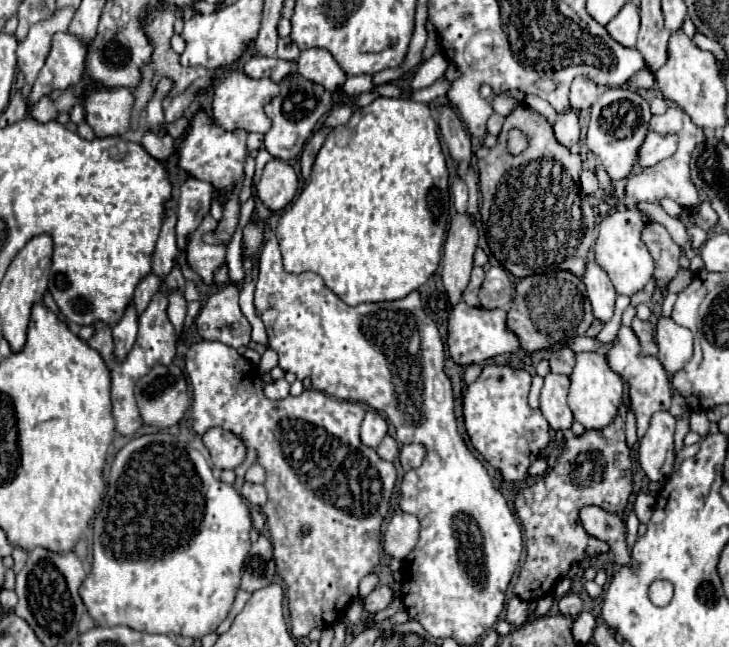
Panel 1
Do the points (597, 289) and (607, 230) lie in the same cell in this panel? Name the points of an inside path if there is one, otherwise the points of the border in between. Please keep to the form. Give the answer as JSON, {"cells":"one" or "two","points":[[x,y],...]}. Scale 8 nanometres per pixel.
{"cells":"two","points":[[591,256],[606,271],[610,281],[616,288],[617,294]]}

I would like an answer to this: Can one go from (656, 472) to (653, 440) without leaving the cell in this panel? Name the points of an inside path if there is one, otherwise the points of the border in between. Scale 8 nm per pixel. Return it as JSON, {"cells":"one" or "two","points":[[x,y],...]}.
{"cells":"one","points":[[647,463]]}

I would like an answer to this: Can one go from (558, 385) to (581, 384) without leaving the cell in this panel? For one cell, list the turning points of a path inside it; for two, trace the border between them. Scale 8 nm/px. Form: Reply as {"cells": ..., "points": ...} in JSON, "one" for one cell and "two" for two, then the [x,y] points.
{"cells":"two","points":[[570,378],[571,383],[567,402],[568,407],[570,407],[570,409],[572,410],[573,420]]}

